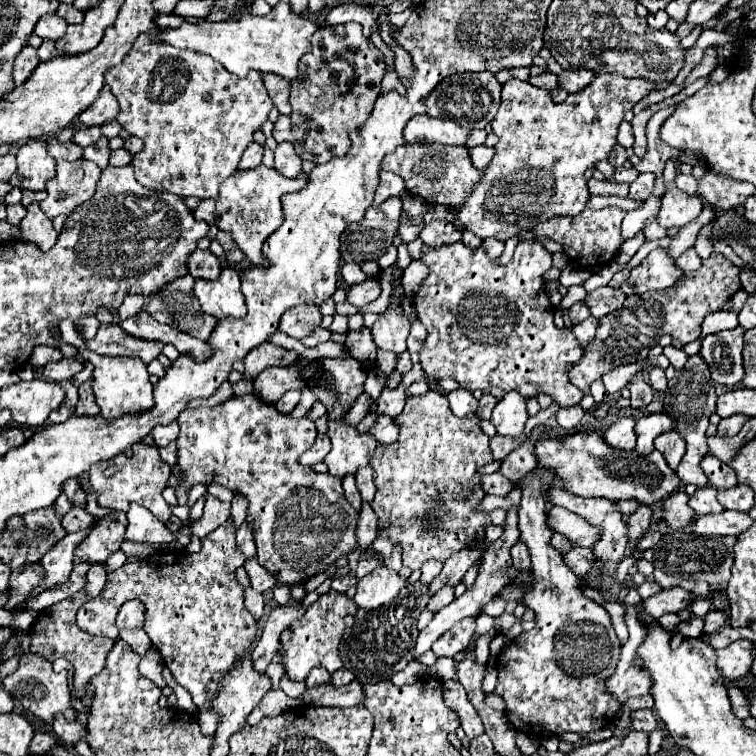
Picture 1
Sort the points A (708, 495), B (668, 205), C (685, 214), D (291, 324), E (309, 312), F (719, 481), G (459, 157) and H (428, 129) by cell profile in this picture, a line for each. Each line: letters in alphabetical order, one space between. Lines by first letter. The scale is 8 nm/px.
A
B C
D E
F
G
H

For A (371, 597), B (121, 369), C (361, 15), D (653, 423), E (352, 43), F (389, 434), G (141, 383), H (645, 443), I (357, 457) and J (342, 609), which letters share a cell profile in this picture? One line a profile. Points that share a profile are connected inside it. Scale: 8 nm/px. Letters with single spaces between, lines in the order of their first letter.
A
B G
C
D H
E
F
I
J

